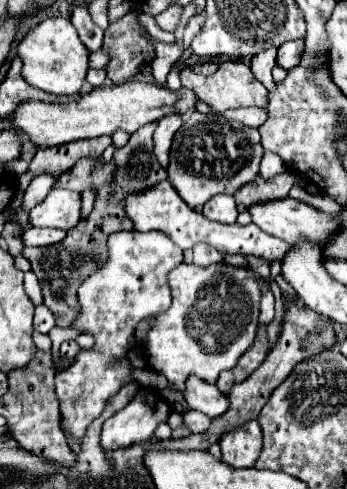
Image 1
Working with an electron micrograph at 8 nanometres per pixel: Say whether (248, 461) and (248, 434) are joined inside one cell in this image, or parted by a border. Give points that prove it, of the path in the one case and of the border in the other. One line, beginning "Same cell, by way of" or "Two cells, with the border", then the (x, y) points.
Same cell, by way of (252, 448)

